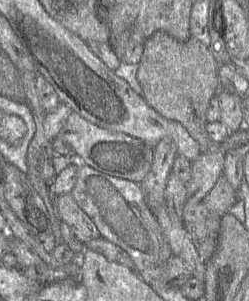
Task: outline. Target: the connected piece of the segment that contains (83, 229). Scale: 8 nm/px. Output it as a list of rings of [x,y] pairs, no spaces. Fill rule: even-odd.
[[[70,194],[57,196],[57,209],[61,222],[65,222],[83,244],[101,237],[89,216],[78,206]]]

